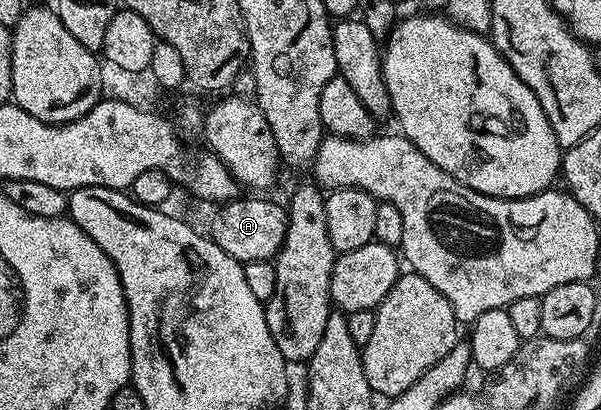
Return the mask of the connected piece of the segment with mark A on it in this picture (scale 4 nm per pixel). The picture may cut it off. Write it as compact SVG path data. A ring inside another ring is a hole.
M236 197L218 208L219 211L211 219L211 231L209 237L229 257L233 257L238 263L249 261L274 260L278 255L281 245L285 241L287 232L287 209L281 202L274 203L267 197L255 197L259 199L243 199Z

